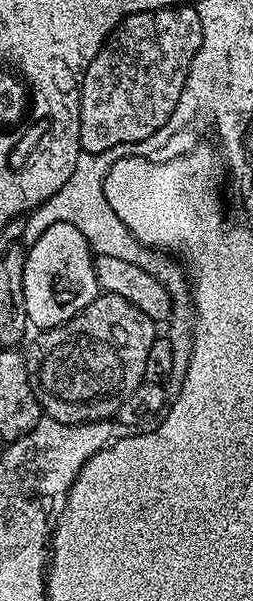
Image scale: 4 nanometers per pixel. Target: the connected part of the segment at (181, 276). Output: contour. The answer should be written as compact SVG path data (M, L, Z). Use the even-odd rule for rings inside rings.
M80 153L73 168L73 176L65 180L61 190L53 192L49 200L45 200L37 209L26 215L22 241L27 244L35 242L41 236L41 232L45 232L45 228L58 222L73 224L73 228L77 228L77 232L85 236L85 240L91 245L95 254L121 256L129 260L129 264L137 264L137 268L142 268L144 272L149 272L154 278L161 280L161 284L167 289L172 300L170 317L172 323L194 323L195 303L191 300L191 283L184 267L174 257L162 251L152 250L149 246L142 246L129 232L129 228L125 228L125 224L117 220L117 212L109 208L109 200L105 200L103 191L103 177L107 174L109 167L111 167L111 154Z

